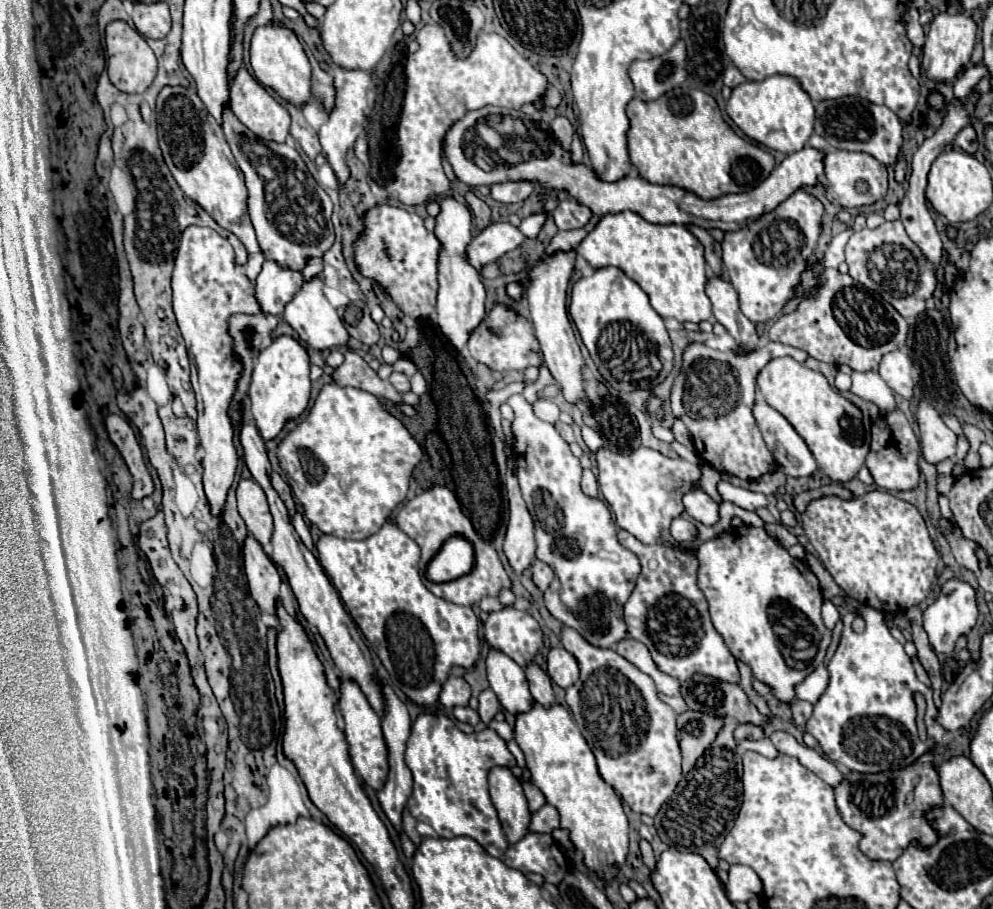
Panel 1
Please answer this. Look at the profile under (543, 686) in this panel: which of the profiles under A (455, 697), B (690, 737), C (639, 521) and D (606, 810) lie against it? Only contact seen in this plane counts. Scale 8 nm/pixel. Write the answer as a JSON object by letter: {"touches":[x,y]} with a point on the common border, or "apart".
{"A":"apart","B":"apart","C":"apart","D":{"touches":[543,704]}}

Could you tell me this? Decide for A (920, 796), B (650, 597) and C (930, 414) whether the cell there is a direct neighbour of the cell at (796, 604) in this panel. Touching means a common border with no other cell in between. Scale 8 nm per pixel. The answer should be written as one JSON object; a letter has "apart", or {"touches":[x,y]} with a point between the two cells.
{"A":"apart","B":{"touches":[708,609]},"C":"apart"}

